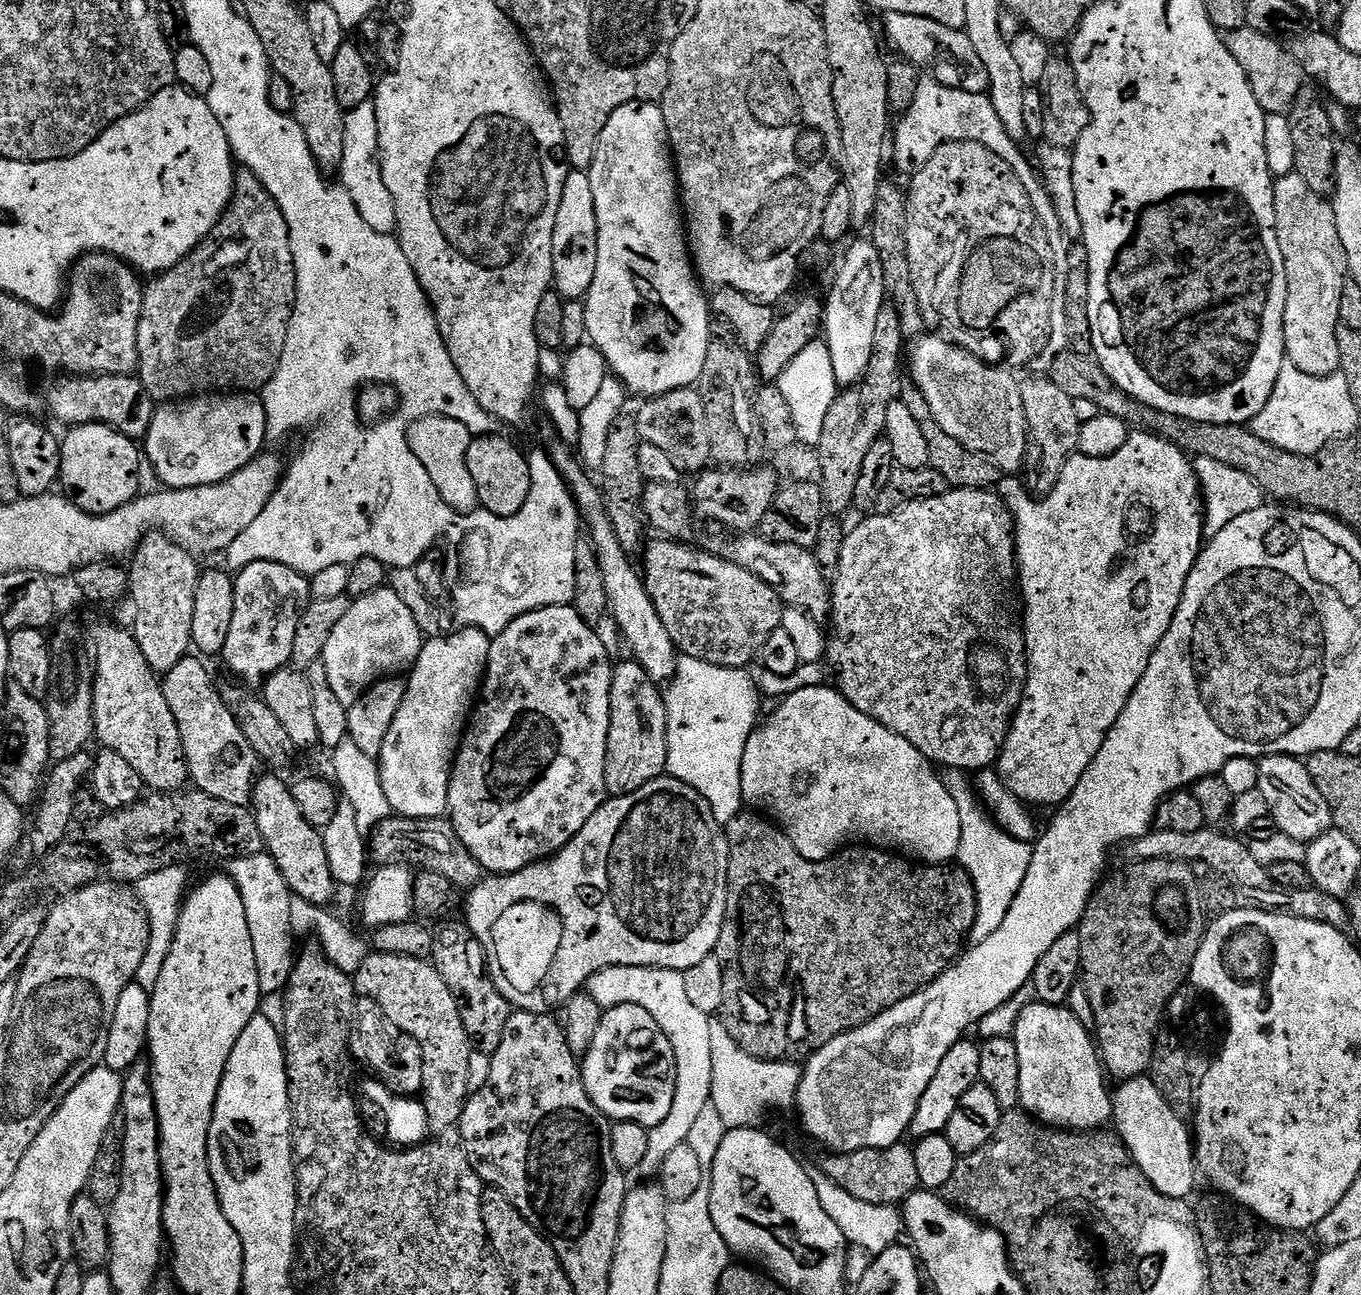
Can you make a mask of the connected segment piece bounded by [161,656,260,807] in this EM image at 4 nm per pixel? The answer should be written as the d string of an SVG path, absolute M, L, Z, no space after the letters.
M196 656L184 657L173 670L163 675L161 681L163 696L178 723L189 779L199 792L230 805L247 807L251 803L260 763L236 716L230 714L222 702L217 683L198 659Z

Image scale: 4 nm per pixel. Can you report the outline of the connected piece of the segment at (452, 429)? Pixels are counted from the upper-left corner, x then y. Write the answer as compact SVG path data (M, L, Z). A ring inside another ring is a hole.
M425 414L422 419L415 420L408 427L408 445L414 458L422 462L426 474L430 474L430 482L434 482L438 494L446 504L455 512L465 514L480 508L478 489L474 486L474 477L470 474L470 466L466 462L466 450L470 450L473 435L470 430L466 430L466 426L462 426L462 422L439 414Z

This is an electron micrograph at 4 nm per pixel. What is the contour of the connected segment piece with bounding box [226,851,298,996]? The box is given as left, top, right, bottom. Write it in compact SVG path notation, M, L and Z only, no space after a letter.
M267 851L253 856L237 856L226 868L238 890L242 894L242 902L246 906L246 918L250 926L250 938L254 942L254 958L258 962L258 978L260 991L264 996L283 993L290 982L292 967L296 965L298 955L297 937L290 922L290 902L293 894L286 886L286 878L282 878L282 870L269 856Z

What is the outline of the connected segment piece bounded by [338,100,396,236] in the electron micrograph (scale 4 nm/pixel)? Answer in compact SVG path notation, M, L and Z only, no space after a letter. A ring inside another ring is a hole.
M372 100L363 102L354 109L345 111L346 143L342 153L342 166L338 173L339 183L348 191L354 206L358 206L358 214L378 234L393 235L396 230L396 211L394 198L390 198L390 190L386 190L386 182L380 169L380 143L378 142L378 114Z

